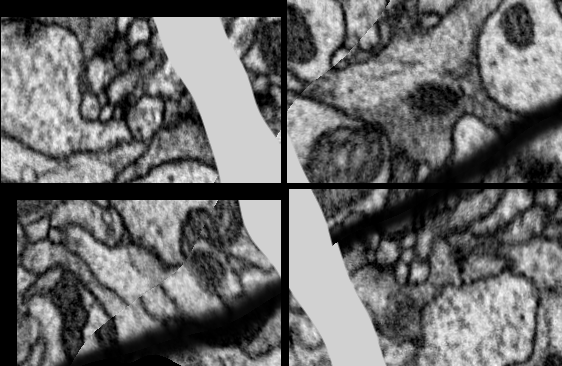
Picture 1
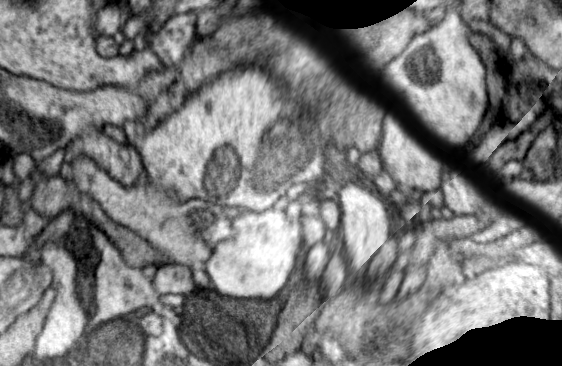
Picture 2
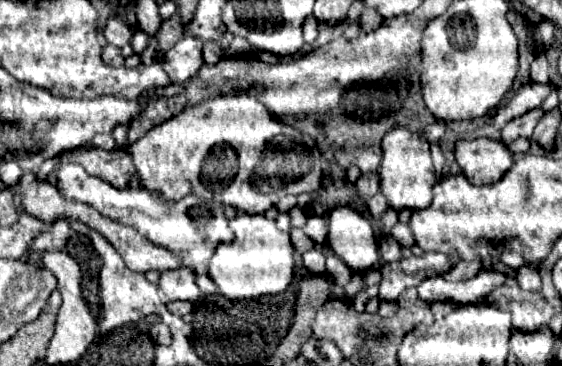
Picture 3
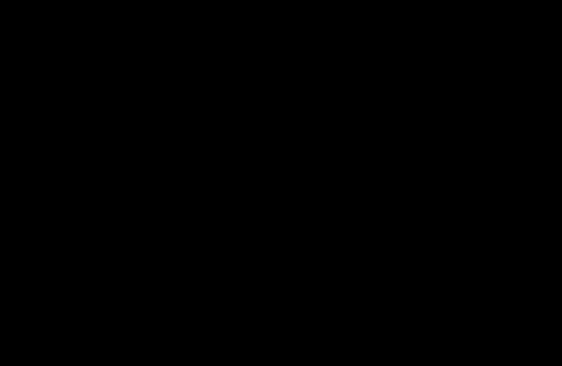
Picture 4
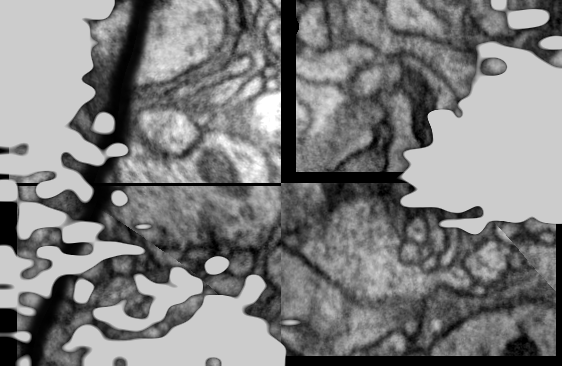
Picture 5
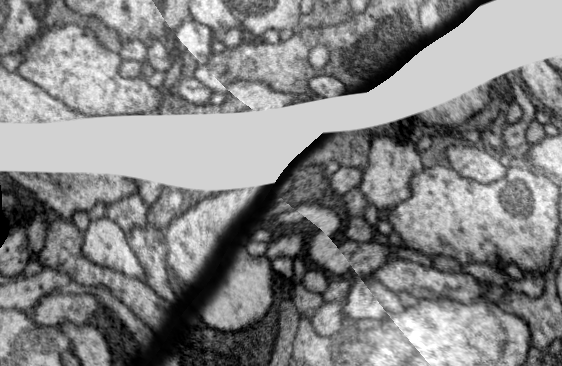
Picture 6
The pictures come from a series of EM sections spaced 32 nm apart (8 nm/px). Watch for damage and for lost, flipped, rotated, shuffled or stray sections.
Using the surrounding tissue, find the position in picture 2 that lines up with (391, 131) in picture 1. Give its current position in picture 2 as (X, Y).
(324, 114)

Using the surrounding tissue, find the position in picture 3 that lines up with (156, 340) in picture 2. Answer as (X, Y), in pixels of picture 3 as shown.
(168, 349)

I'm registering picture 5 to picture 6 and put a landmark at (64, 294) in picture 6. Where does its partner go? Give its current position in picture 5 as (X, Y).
(373, 68)

